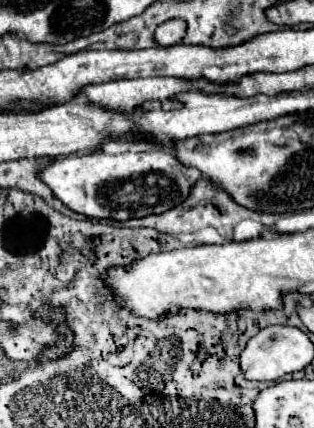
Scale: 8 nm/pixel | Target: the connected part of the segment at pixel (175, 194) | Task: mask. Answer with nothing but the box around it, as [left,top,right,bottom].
[39,150,203,222]

